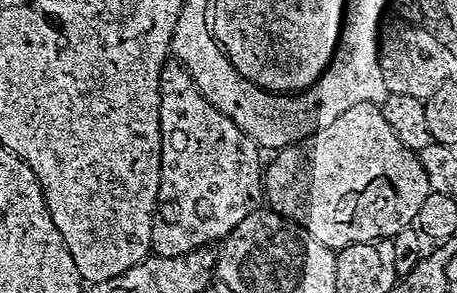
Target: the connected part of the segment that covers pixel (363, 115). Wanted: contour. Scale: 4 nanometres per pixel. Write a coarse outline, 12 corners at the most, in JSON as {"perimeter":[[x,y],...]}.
{"perimeter":[[381,105],[350,106],[262,172],[327,248],[394,237],[430,191]]}

